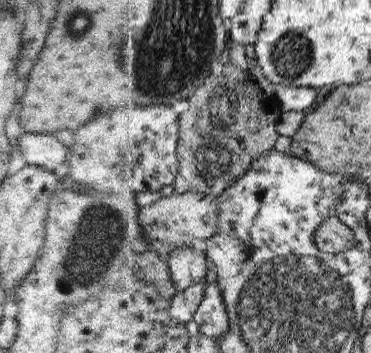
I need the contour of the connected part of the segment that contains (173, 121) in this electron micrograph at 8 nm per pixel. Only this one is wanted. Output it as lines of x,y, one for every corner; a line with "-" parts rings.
158,104
144,108
116,108
76,132
76,142
68,147
67,162
69,176
76,182
88,184
102,192
138,192
149,199
159,195
164,186
172,186
180,174
180,156
178,142
180,133
180,114
172,105

